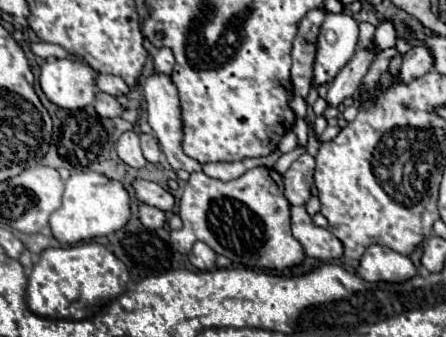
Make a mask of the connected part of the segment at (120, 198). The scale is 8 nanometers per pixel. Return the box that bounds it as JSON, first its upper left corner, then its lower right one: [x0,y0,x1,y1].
[49,172,131,244]

